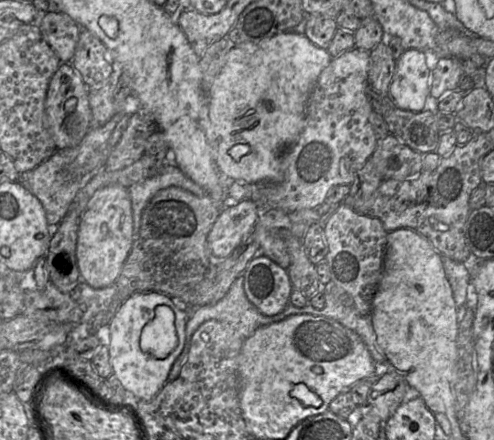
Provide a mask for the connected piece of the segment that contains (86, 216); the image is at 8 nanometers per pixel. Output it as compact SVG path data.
M119 184L100 188L90 198L79 219L76 260L81 280L93 288L104 288L115 283L133 241L133 218L128 189Z

